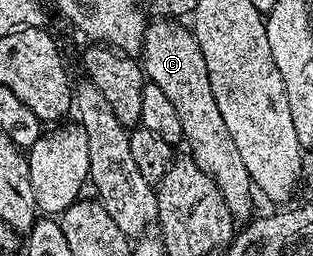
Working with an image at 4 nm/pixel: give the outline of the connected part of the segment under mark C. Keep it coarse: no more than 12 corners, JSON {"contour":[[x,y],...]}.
{"contour":[[175,19],[143,32],[141,66],[177,107],[190,157],[250,222],[253,182]]}

